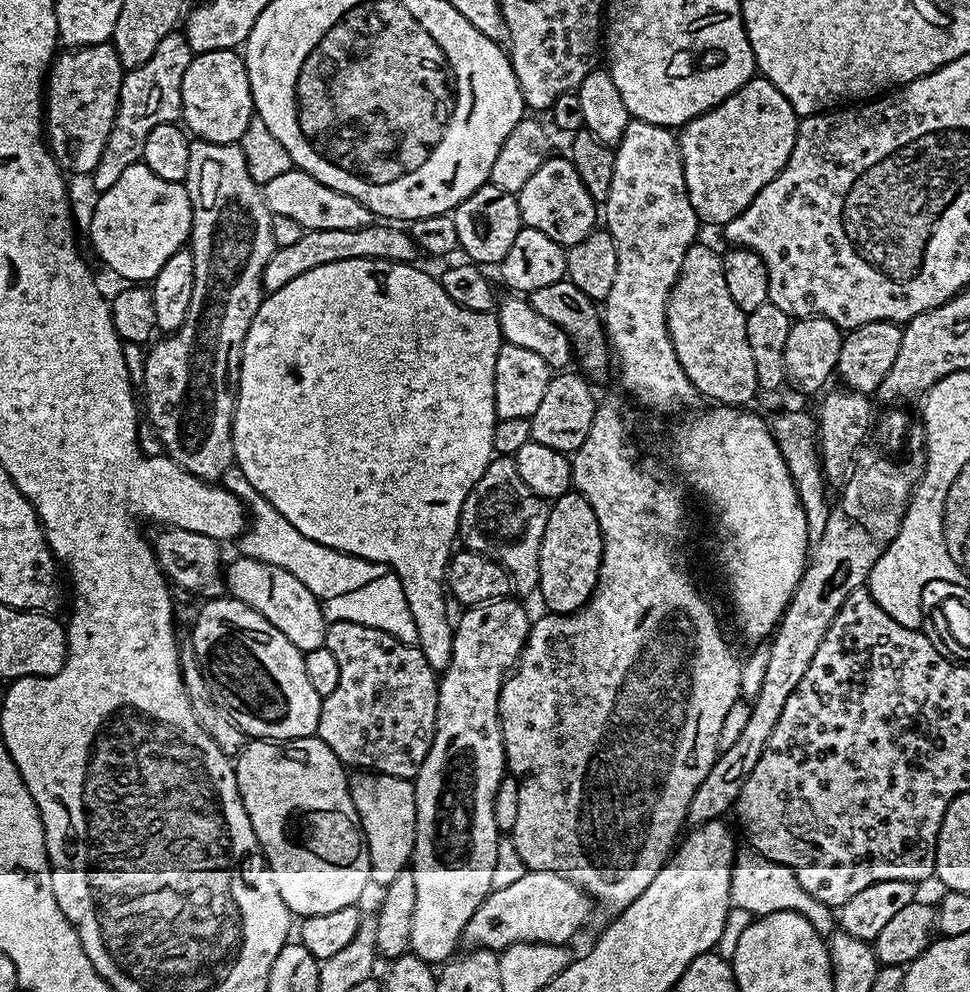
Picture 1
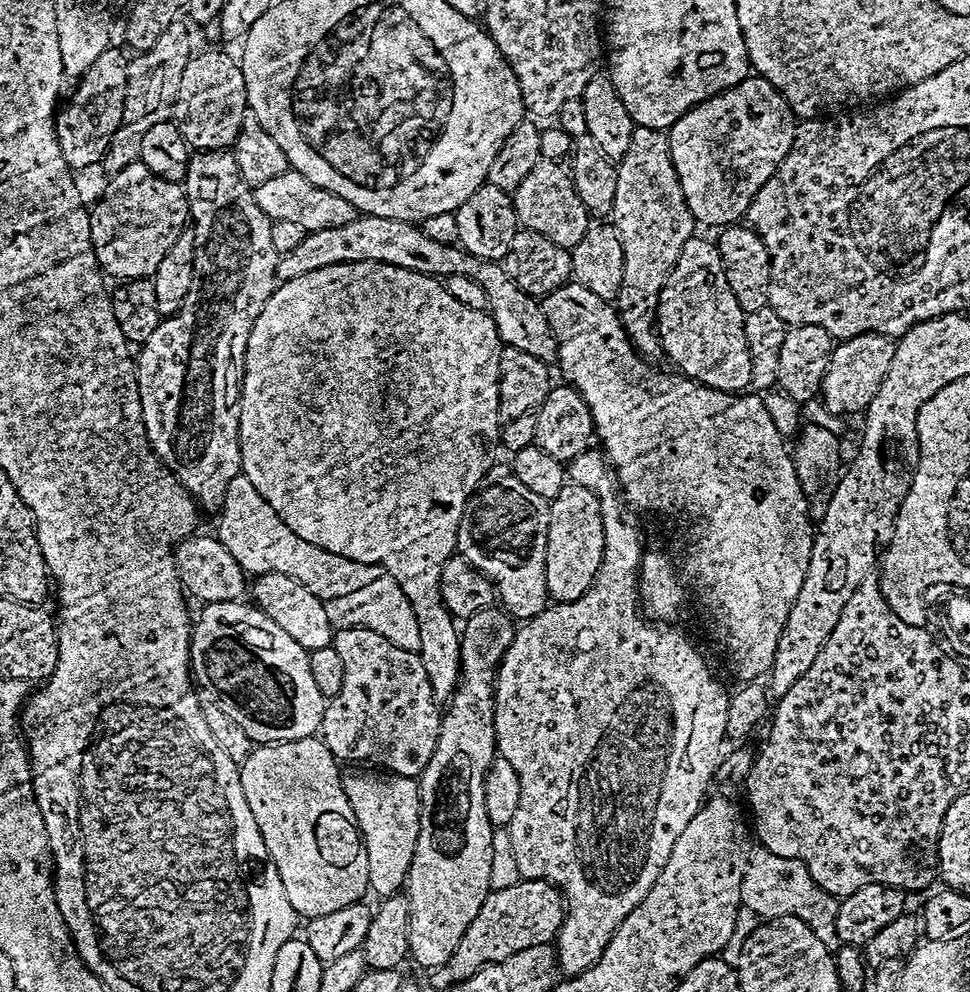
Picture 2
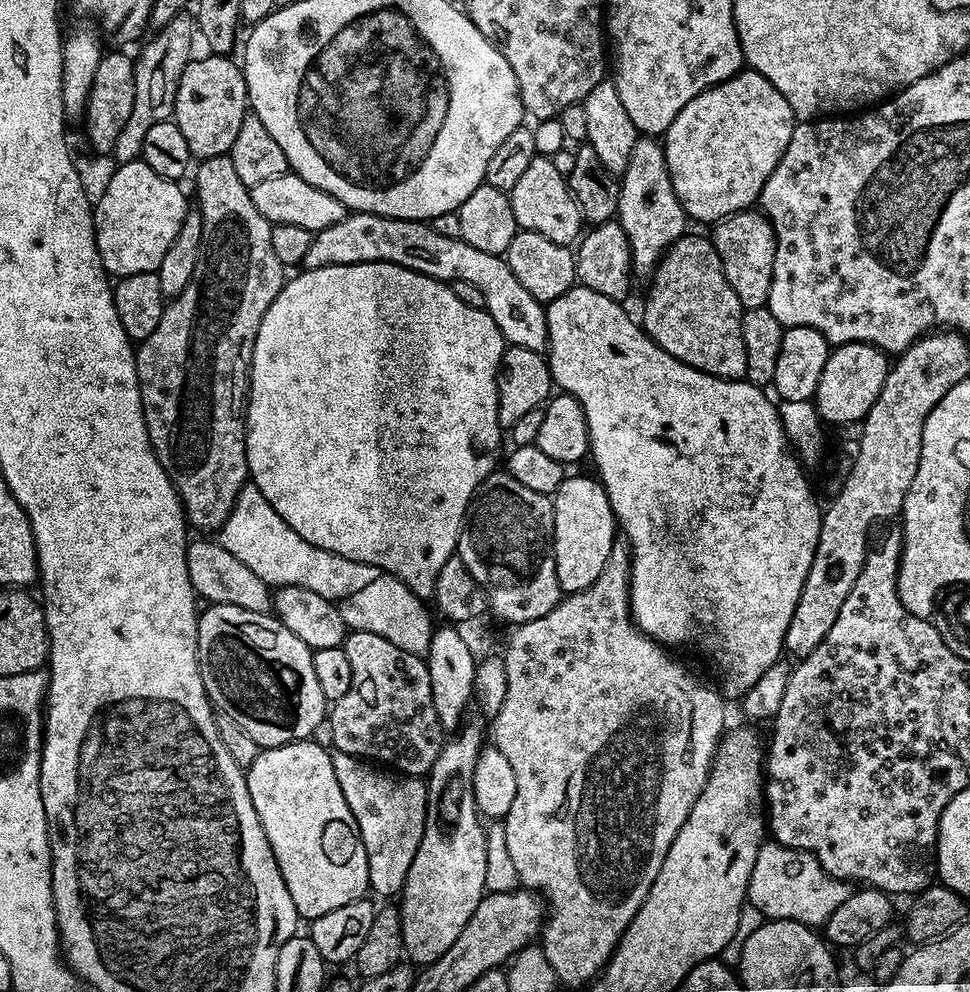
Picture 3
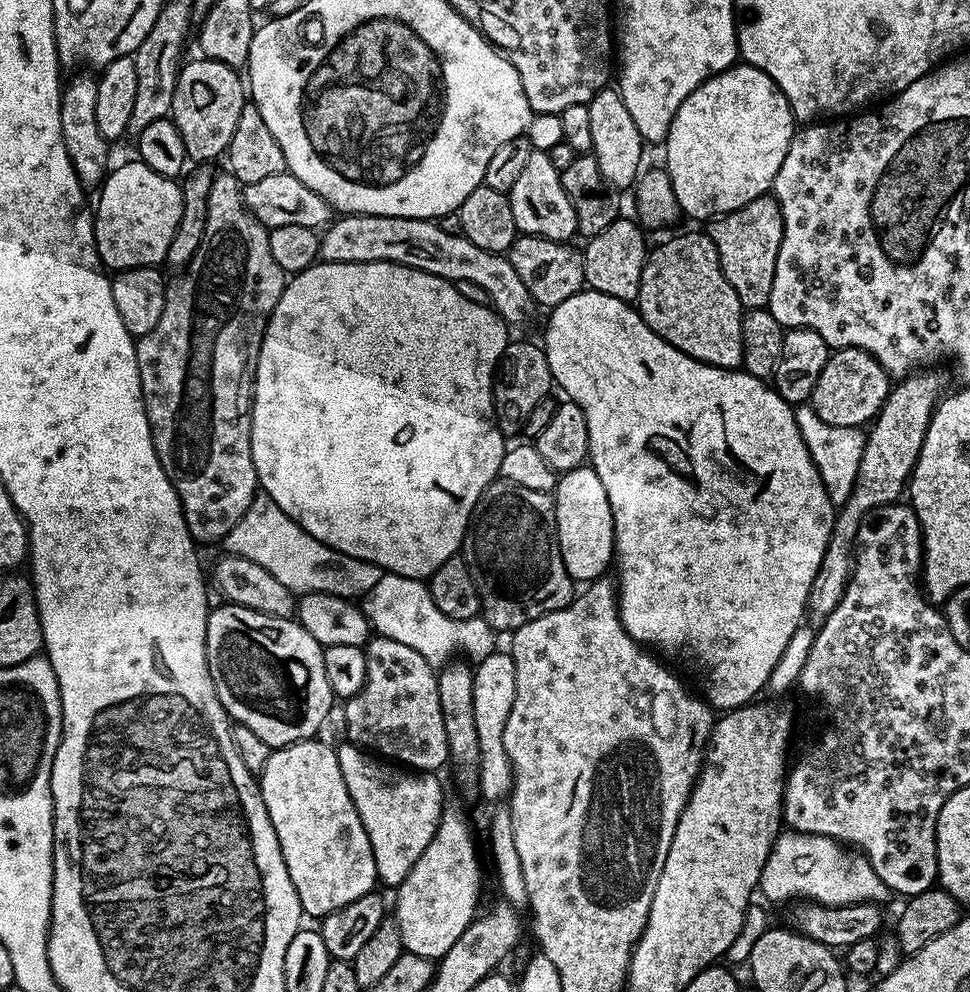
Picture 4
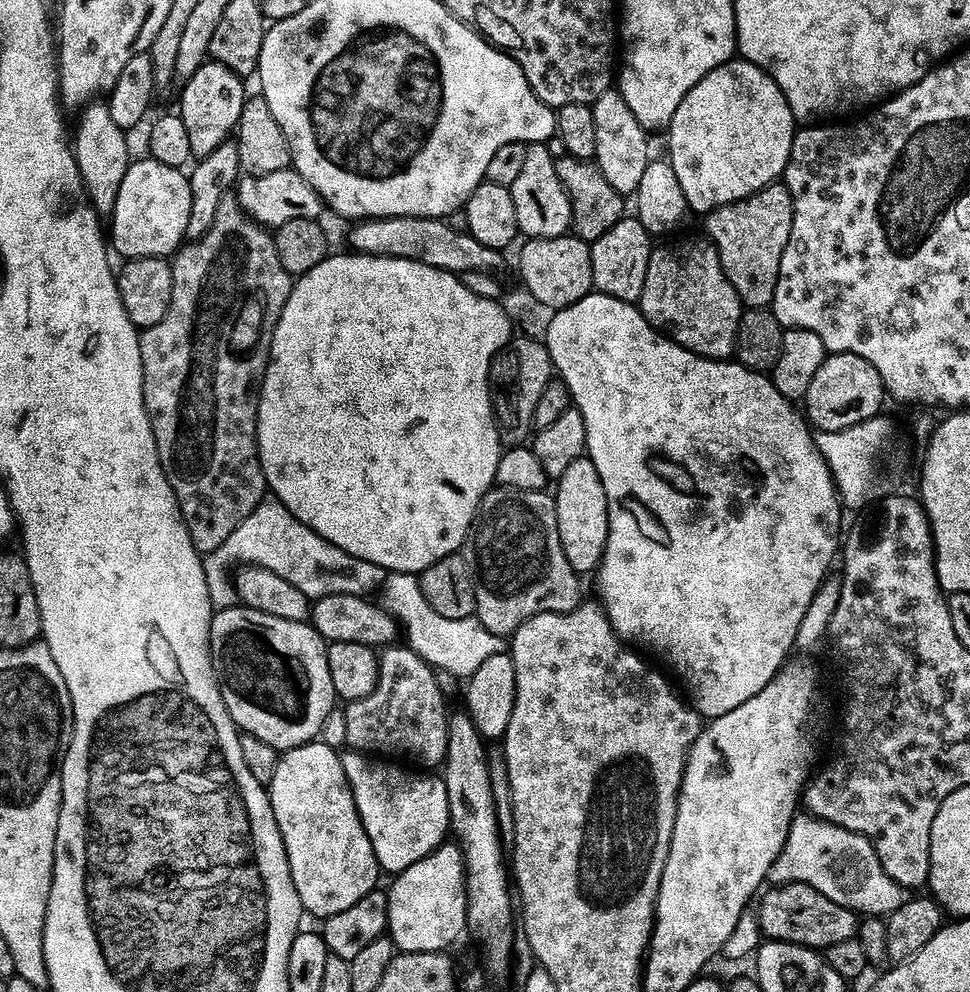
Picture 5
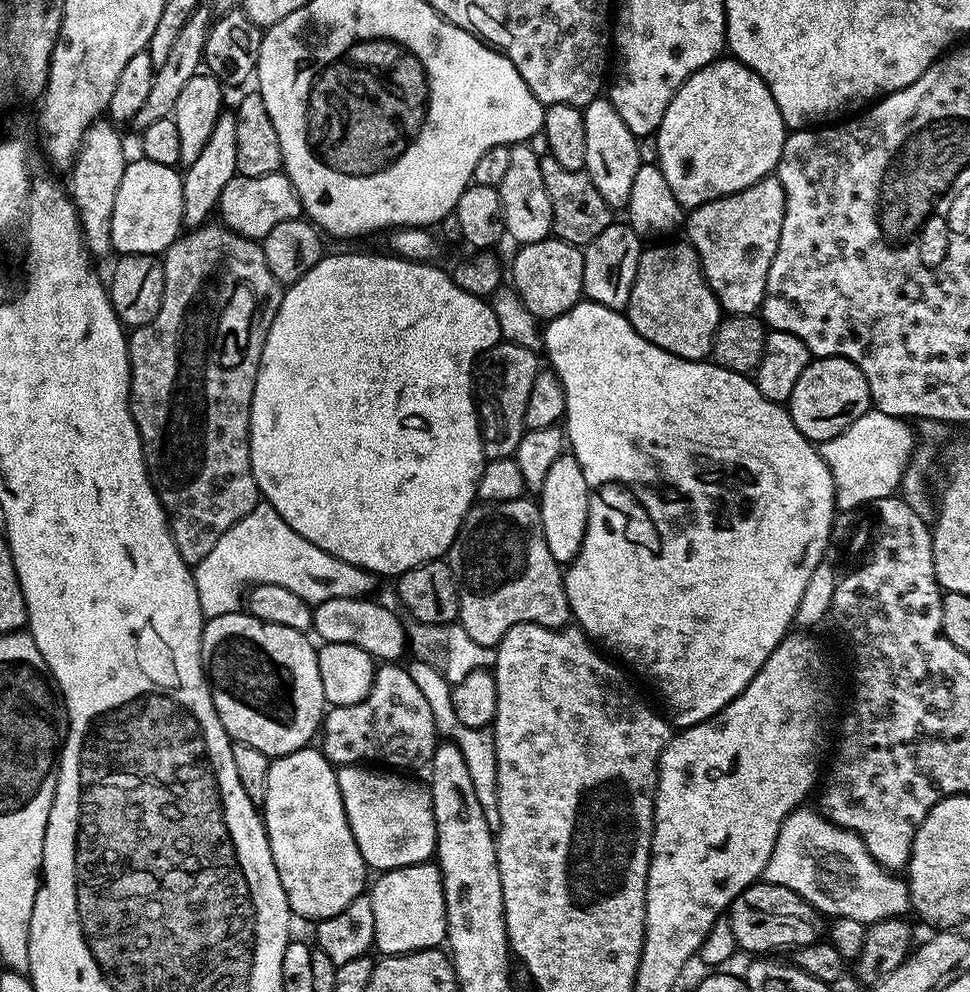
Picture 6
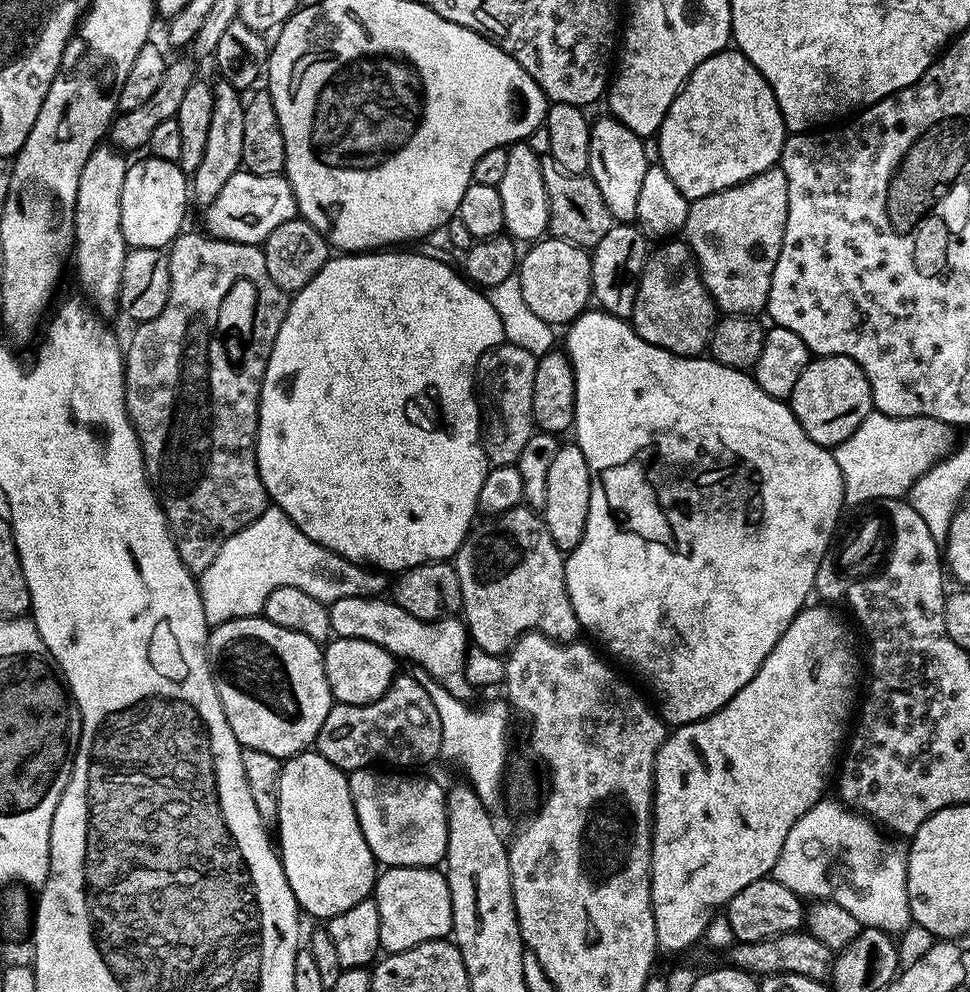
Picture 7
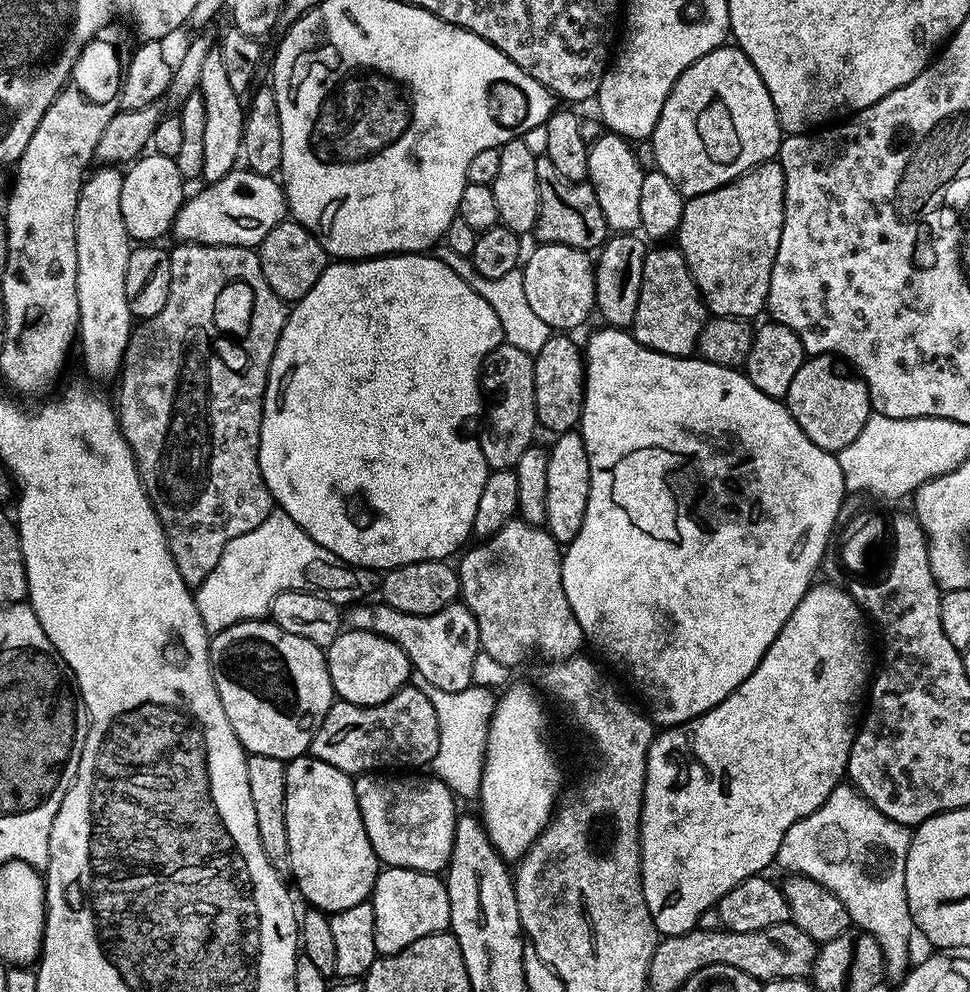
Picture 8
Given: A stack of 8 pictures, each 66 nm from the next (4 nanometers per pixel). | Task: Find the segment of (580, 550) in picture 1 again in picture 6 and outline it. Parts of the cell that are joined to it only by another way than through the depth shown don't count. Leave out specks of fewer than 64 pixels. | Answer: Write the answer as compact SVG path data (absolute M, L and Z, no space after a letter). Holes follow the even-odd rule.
M565 454L550 466L550 471L546 473L546 482L541 486L538 493L538 503L540 505L540 517L542 518L542 530L546 534L546 544L550 546L550 554L554 554L556 563L567 566L576 559L580 548L584 545L584 535L588 529L588 487L586 486L586 474L582 474L582 466L576 457Z

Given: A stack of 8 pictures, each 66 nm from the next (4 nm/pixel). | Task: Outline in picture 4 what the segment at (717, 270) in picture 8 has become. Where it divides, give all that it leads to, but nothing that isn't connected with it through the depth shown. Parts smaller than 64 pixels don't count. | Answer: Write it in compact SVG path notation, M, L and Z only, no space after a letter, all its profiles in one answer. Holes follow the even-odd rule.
M775 195L760 196L736 212L717 219L712 226L710 235L716 244L720 262L725 269L748 268L755 262L756 252L760 255L760 284L754 285L749 290L748 296L752 300L758 299L759 296L760 299L767 297L768 291L772 288L778 250L784 237L784 219L780 213L780 203L776 201Z

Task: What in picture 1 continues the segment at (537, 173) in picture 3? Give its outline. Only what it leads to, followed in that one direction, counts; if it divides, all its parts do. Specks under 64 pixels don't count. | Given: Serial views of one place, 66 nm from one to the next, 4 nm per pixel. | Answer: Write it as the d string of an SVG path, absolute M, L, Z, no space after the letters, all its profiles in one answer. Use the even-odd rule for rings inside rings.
M549 155L536 173L522 186L518 194L520 202L520 219L523 227L542 230L546 238L554 238L554 242L571 246L582 242L591 232L598 228L598 202L590 196L590 190L578 178L578 170L574 170L571 159L567 155Z

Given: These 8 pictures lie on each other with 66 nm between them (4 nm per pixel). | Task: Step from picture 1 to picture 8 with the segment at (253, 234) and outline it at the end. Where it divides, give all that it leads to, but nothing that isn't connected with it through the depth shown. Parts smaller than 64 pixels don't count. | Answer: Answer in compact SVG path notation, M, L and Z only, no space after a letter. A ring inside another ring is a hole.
M177 243L170 252L170 298L166 306L158 310L149 320L135 325L128 349L124 351L124 362L118 373L120 380L120 408L118 427L124 442L130 446L134 467L140 471L142 490L148 495L156 519L164 528L164 542L172 555L172 564L178 566L180 578L189 586L198 586L218 566L222 550L234 538L254 530L274 510L272 491L266 486L260 469L260 423L264 413L264 391L268 385L268 367L274 358L278 338L288 320L289 305L270 288L263 276L257 253L251 248L226 246L225 244Z

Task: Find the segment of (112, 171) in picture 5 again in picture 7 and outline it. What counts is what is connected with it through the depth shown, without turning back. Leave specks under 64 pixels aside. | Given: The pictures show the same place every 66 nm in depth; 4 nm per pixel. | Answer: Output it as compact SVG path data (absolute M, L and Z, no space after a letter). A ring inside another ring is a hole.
M101 146L92 151L86 162L86 170L82 170L82 178L78 178L76 216L72 220L74 264L76 260L80 267L80 284L88 291L87 299L92 299L91 303L97 309L100 307L101 313L115 313L120 299L122 266L129 250L122 234L120 213L122 182L126 182L128 166L129 161L115 147Z

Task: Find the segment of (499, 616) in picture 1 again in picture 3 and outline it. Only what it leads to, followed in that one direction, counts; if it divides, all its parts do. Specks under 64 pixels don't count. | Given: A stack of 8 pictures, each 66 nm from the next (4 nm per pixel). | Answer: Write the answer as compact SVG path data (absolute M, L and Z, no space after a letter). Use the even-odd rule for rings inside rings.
M468 722L449 740L452 741L449 744L447 741L441 747L431 772L426 776L428 785L426 826L422 834L422 842L418 846L418 854L414 854L414 862L410 862L410 870L402 893L404 901L399 901L398 904L404 935L404 951L407 959L417 960L420 966L434 963L438 958L442 958L442 954L446 954L446 950L450 950L450 946L454 946L454 938L462 934L462 926L470 922L470 914L474 914L478 902L486 895L484 886L486 882L486 838L484 837L486 828L478 815L474 794L475 763L478 762L481 749L485 747L486 736L484 740L479 726Z

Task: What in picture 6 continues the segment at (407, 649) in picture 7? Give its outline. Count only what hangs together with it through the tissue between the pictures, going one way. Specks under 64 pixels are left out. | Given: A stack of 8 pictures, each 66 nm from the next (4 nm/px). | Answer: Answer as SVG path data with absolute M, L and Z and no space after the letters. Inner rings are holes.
M330 598L326 602L315 605L312 610L312 628L326 644L353 644L369 652L380 662L396 662L401 658L404 648L406 652L406 624L399 620L384 604L375 604L375 599Z

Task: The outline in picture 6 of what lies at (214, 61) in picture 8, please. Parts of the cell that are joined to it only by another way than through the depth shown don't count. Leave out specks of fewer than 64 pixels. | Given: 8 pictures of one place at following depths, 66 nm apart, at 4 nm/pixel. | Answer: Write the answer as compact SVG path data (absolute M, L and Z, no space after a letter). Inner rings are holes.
M221 111L218 122L214 122L214 130L210 130L210 138L206 138L206 146L202 146L202 154L198 154L198 158L194 158L194 162L183 169L182 214L184 215L183 227L185 229L201 227L209 219L207 216L211 212L213 215L217 211L222 190L226 190L226 182L230 182L233 176L237 175L237 127L235 111Z

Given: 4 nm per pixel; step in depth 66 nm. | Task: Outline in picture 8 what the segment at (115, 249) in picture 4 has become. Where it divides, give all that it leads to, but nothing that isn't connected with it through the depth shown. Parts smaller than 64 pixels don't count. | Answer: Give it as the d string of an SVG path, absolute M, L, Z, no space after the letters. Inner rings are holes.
M145 154L138 160L132 161L127 165L124 172L124 181L122 182L122 222L126 226L129 237L136 242L156 242L159 236L168 236L174 218L178 214L180 205L186 199L186 182L180 176L180 171L176 165L175 159L170 156L158 156L155 154Z

